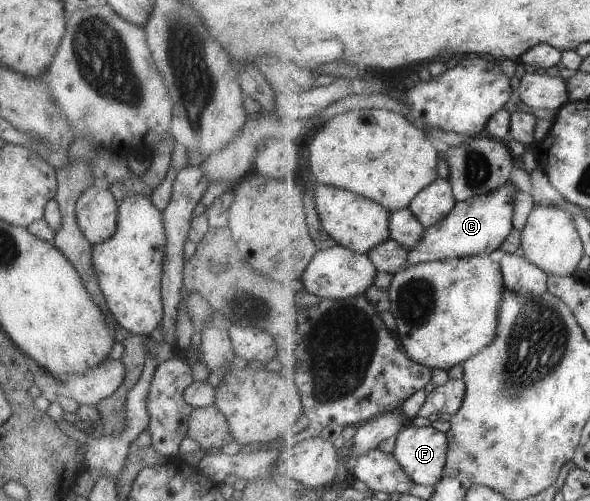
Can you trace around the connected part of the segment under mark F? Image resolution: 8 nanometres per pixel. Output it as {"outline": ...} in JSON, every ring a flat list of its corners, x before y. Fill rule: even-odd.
{"outline":[[431,426,405,427,397,435,395,457,415,483,432,485,442,481,450,441,448,435]]}

